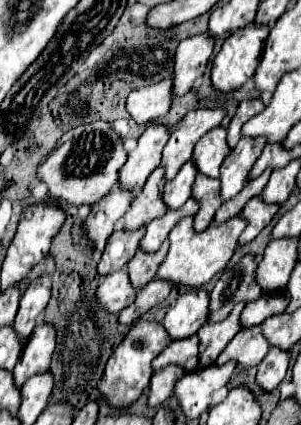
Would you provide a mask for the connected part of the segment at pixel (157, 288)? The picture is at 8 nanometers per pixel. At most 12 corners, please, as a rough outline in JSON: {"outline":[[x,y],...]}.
{"outline":[[151,280],[135,302],[119,314],[121,324],[133,324],[149,308],[167,298],[173,282]]}

